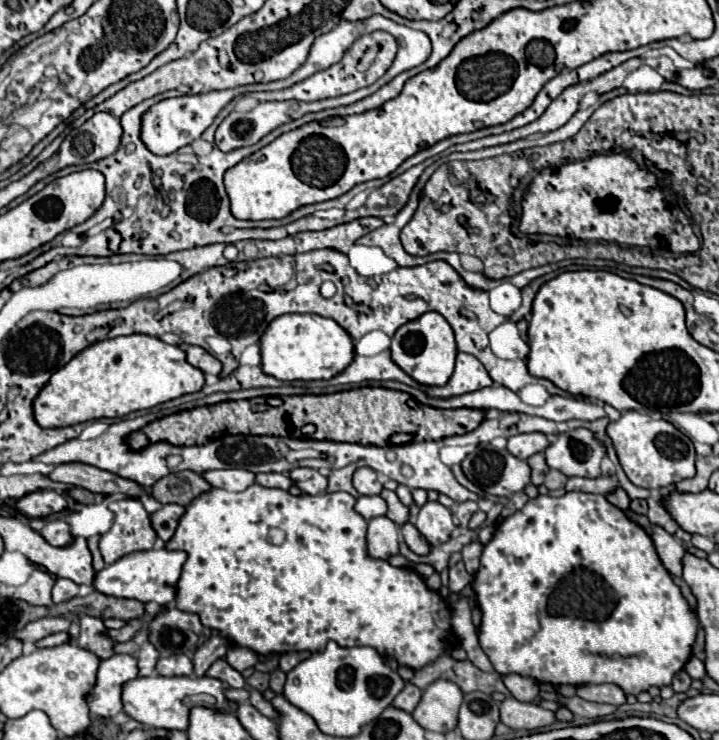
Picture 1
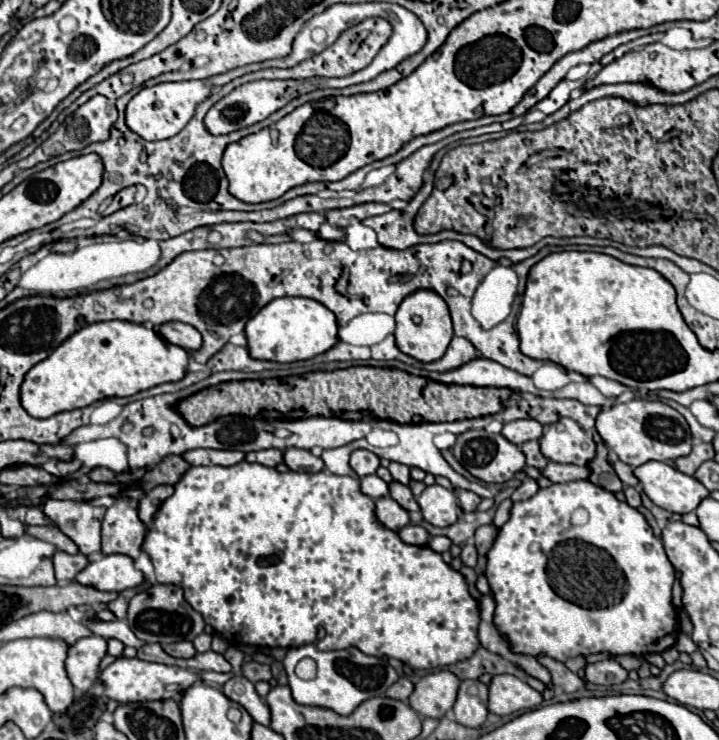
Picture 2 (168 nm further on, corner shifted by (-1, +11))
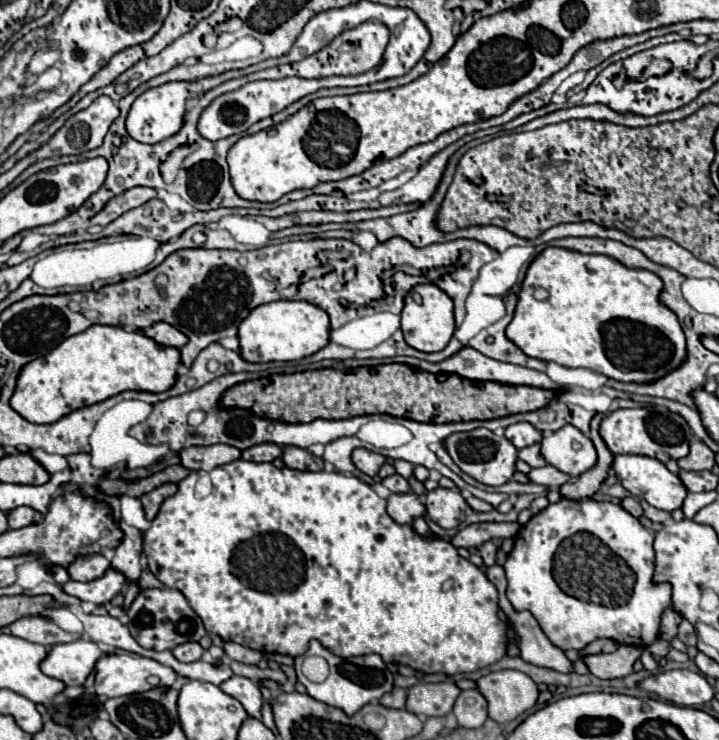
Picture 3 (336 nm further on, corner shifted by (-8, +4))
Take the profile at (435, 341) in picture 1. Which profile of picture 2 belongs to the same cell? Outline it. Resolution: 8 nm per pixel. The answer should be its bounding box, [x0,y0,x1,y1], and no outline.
[394,289,454,363]

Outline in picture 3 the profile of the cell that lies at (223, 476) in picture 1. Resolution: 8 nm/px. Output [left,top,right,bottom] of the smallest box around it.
[179,444,241,470]

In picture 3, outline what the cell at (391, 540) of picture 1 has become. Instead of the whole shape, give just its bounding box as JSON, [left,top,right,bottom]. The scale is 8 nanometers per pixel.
[387,492,425,524]

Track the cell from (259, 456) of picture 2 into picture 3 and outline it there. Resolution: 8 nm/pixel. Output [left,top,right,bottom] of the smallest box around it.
[241,444,281,462]

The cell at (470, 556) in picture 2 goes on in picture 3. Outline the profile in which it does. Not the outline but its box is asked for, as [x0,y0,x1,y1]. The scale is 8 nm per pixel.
[479,542,497,566]

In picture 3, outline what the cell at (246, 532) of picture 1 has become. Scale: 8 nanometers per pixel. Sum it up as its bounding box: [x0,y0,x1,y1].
[143,458,507,676]

